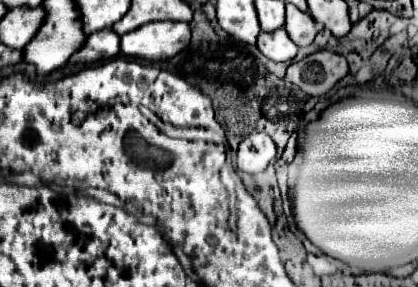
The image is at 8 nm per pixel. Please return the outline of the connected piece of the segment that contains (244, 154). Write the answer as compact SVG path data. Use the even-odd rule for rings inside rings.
M252 133L238 145L236 165L242 173L260 173L276 155L276 145L266 133Z

